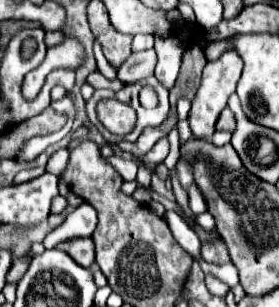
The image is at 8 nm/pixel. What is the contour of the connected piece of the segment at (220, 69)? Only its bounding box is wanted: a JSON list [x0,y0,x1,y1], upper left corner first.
[189,51,243,139]

